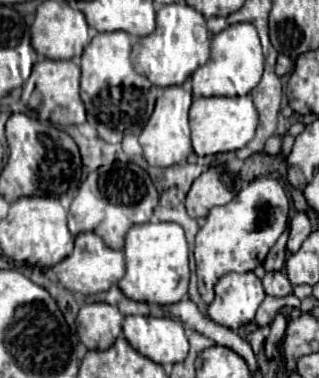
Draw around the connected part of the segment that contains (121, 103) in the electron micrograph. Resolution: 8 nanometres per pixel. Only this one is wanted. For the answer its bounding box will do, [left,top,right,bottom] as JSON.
[80,32,158,144]

